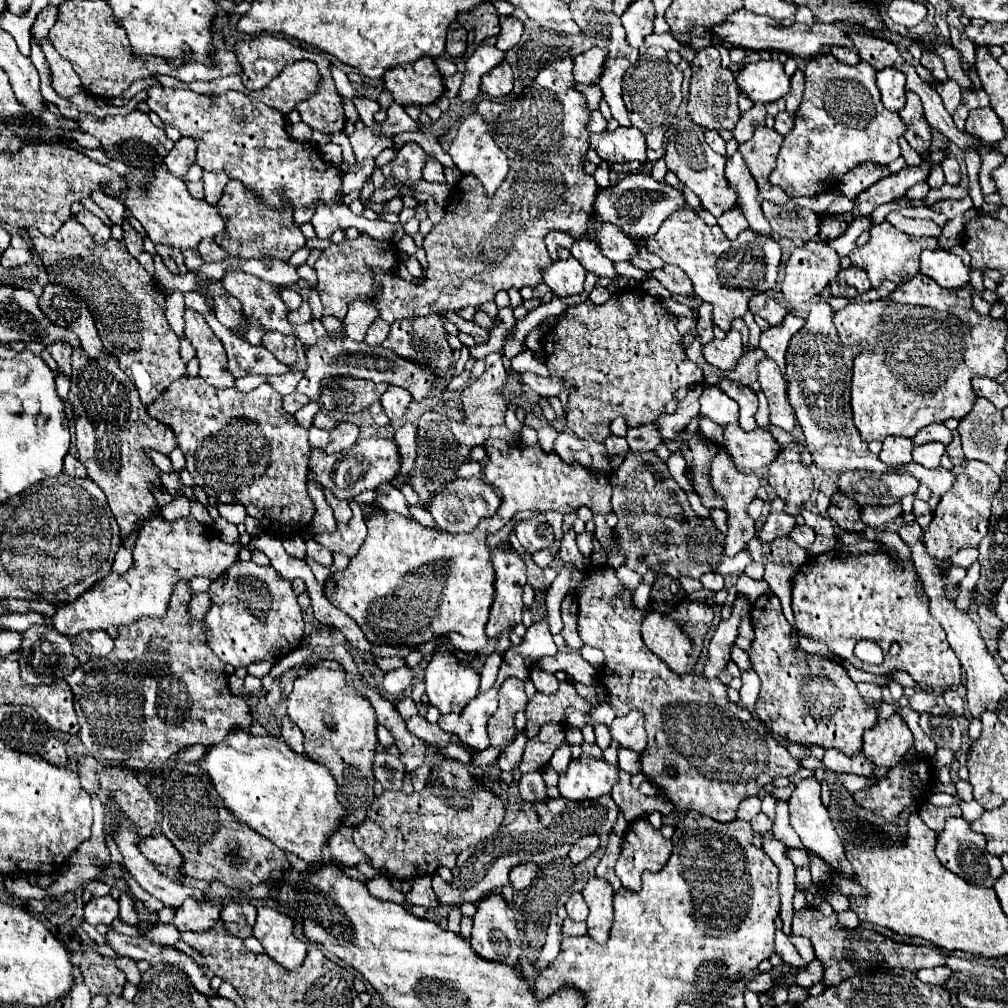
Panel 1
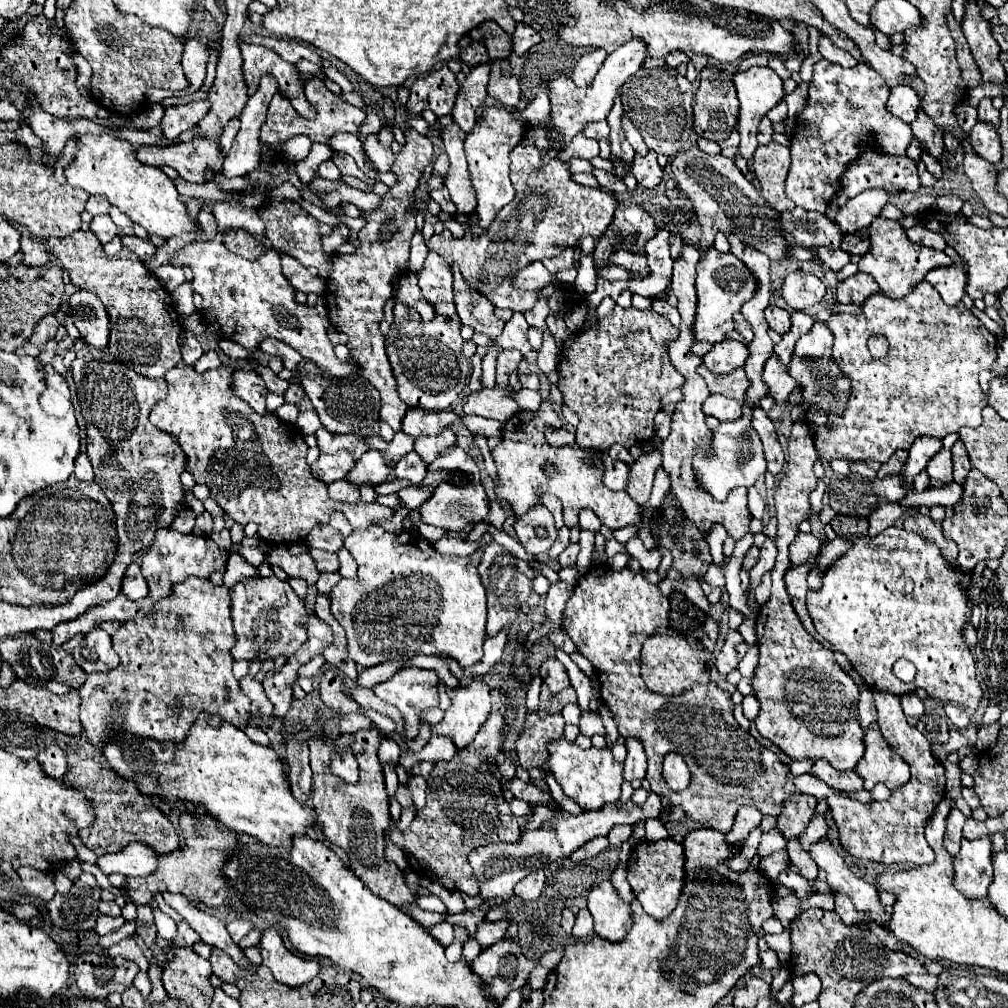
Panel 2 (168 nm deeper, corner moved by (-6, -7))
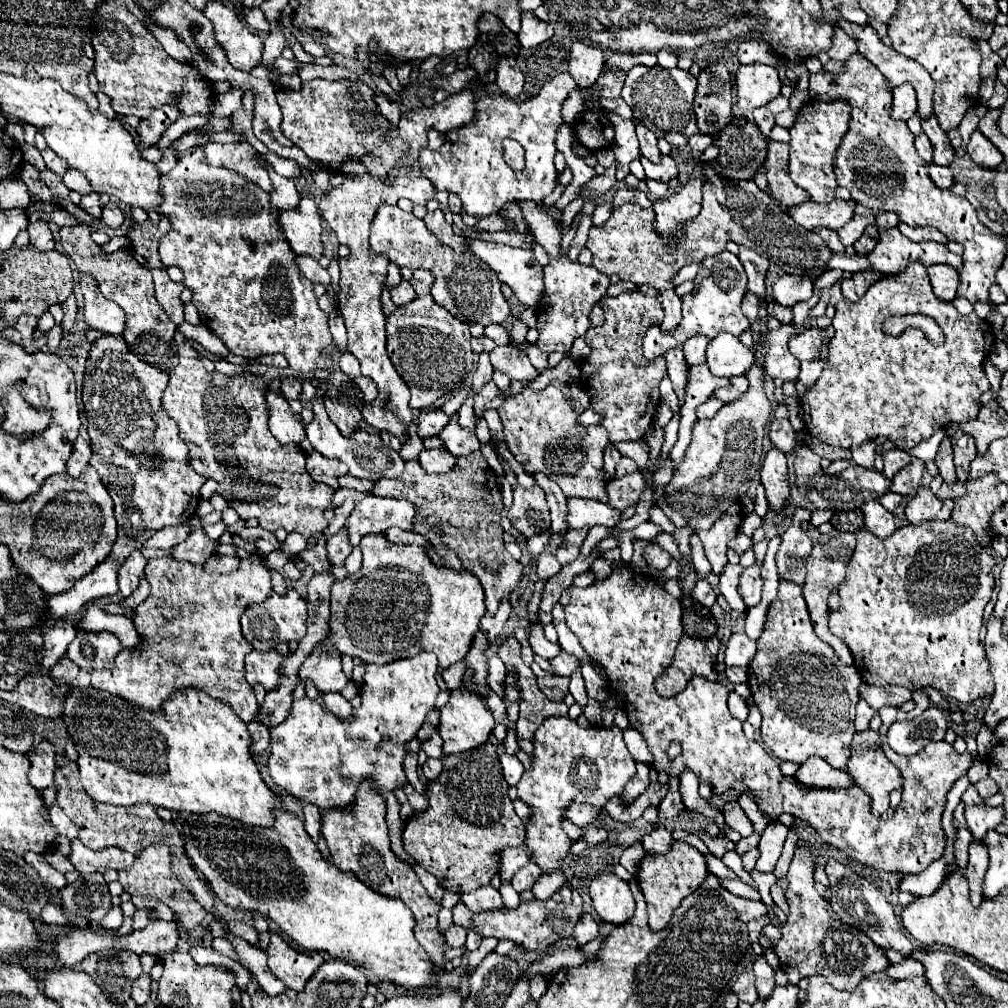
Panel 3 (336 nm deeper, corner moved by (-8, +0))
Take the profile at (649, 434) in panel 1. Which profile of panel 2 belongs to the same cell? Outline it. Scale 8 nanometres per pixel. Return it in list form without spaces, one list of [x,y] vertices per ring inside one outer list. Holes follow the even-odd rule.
[[[647,452],[641,454],[635,464],[631,466],[631,474],[629,474],[629,482],[627,482],[627,492],[631,498],[635,498],[637,504],[645,504],[649,500],[651,494],[651,486],[653,486],[653,476],[655,470],[661,466],[661,452]]]

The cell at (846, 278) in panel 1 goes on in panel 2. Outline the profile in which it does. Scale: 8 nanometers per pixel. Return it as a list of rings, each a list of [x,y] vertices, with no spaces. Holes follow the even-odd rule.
[[[855,274],[839,282],[837,286],[837,302],[839,304],[863,304],[869,296],[877,294],[879,286],[869,274]]]

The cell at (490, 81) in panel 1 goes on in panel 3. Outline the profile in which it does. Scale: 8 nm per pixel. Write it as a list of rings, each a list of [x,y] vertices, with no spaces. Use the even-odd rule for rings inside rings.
[[[501,57],[499,65],[497,65],[497,85],[499,85],[499,89],[507,97],[515,99],[523,91],[523,83],[525,83],[525,77],[523,77],[521,69],[517,67],[517,61],[513,57]]]

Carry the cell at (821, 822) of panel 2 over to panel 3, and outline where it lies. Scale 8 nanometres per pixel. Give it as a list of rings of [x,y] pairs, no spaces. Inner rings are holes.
[[[799,847],[795,851],[795,857],[789,867],[787,875],[787,889],[785,899],[789,905],[789,919],[781,927],[781,937],[777,943],[769,943],[765,933],[759,933],[759,945],[763,949],[773,949],[779,957],[781,969],[787,975],[789,983],[797,985],[799,979],[811,977],[811,975],[823,975],[835,989],[839,991],[853,991],[859,981],[875,971],[885,971],[889,961],[883,955],[881,947],[875,947],[867,935],[861,931],[847,927],[833,911],[829,901],[825,901],[813,881],[813,857],[805,847]]]

